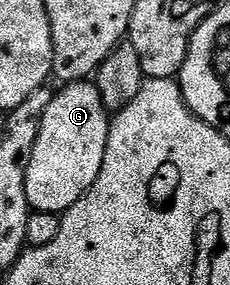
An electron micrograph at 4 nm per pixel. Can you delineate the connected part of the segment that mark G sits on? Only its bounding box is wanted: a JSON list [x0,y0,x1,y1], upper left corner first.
[26,80,110,214]

